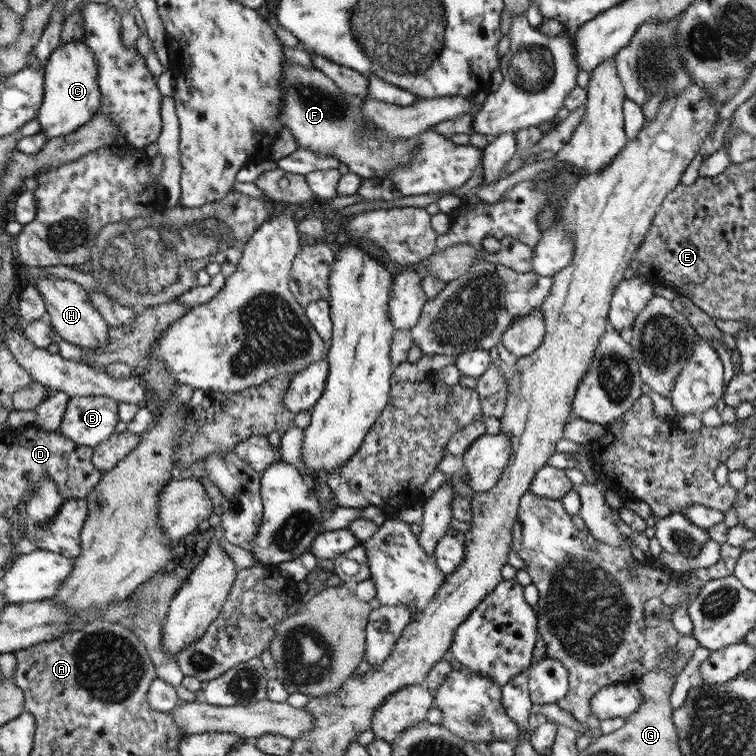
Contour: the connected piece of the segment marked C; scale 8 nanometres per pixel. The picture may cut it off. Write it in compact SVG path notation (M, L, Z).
M84 40L66 42L58 46L50 54L42 71L46 79L46 96L40 105L36 120L40 122L40 131L46 134L49 141L52 138L68 136L90 122L91 117L98 113L98 100L103 98L103 94L99 84L99 60Z

